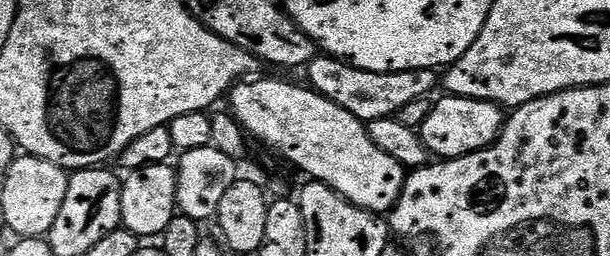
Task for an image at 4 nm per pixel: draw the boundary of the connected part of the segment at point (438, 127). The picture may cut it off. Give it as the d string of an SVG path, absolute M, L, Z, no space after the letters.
M442 96L442 99L434 102L432 112L428 112L428 120L424 120L420 127L420 135L426 149L435 159L449 160L488 148L502 135L503 125L503 107L494 102Z

